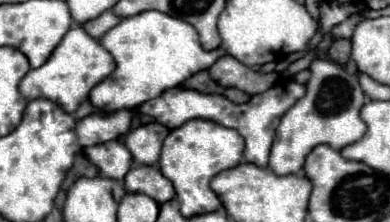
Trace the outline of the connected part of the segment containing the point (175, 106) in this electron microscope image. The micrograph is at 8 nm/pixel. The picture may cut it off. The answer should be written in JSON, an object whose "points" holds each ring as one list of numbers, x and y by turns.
{"points":[[282,79,278,81,272,89,252,95,250,101,246,103,232,103,230,99,226,99,224,95,208,95,208,93,200,93,196,89,186,89,182,85,178,85,176,89,168,89,168,93,162,93,160,97,146,101,144,105,138,107,138,113,144,115,152,115,156,121,160,121,164,127,168,129,176,129,180,125,184,125,190,119,212,119,224,127,236,129,242,137,244,137,244,159,248,163,266,167,268,165,268,155,270,155,270,147,274,141,274,131,276,125,280,123,280,117,300,99,304,97,306,87,296,83,294,79]]}

